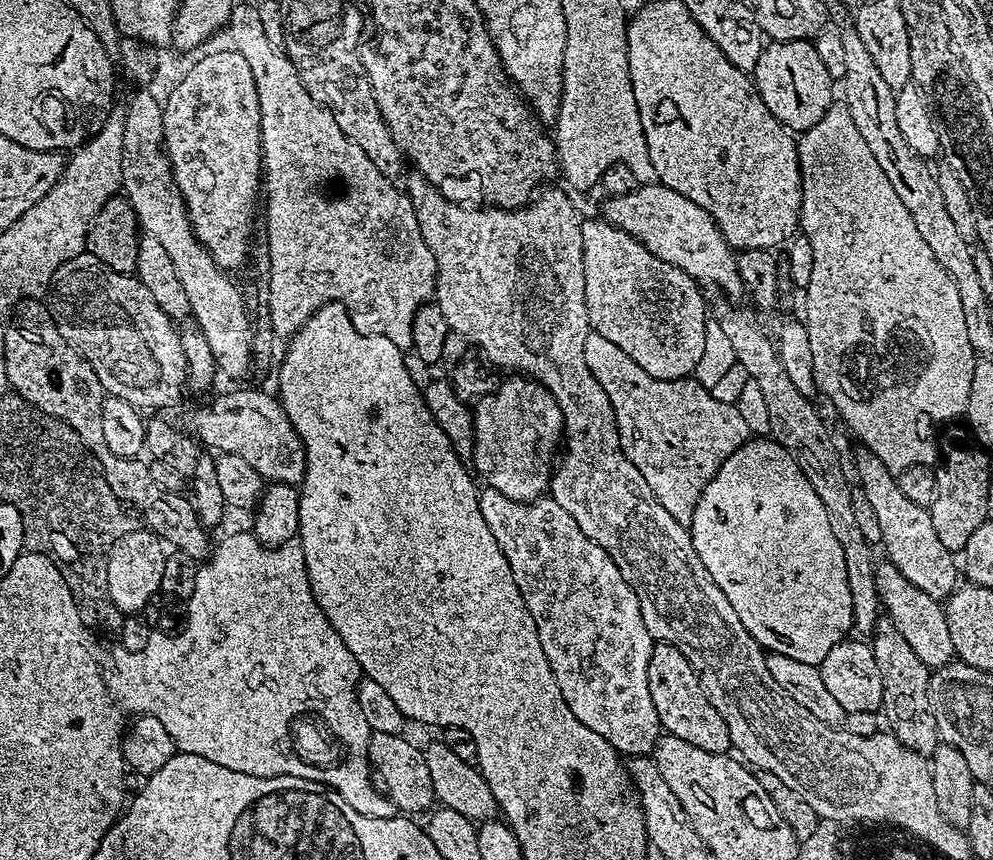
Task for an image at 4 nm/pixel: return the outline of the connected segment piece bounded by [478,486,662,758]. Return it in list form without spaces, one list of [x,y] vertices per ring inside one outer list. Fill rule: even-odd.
[[[487,486],[479,489],[478,499],[482,518],[486,518],[486,526],[490,526],[490,534],[502,550],[518,590],[534,618],[542,650],[550,662],[564,706],[578,722],[582,722],[582,726],[590,726],[594,734],[602,734],[617,753],[624,755],[625,752],[628,758],[647,757],[660,739],[662,729],[648,685],[648,663],[654,641],[642,622],[634,590],[630,590],[618,566],[608,559],[602,546],[586,538],[579,524],[566,514],[566,510],[562,510],[562,506],[554,502],[542,502],[537,506],[525,504],[506,498]]]

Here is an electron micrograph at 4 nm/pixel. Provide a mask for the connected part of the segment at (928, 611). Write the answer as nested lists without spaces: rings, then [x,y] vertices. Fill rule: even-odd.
[[[877,563],[874,571],[878,599],[883,611],[886,613],[887,619],[891,620],[892,625],[898,630],[898,634],[902,634],[902,638],[906,638],[906,646],[910,646],[910,650],[914,650],[914,654],[929,670],[935,670],[944,664],[951,663],[954,653],[941,601],[918,590],[918,586],[909,582],[893,564]]]

